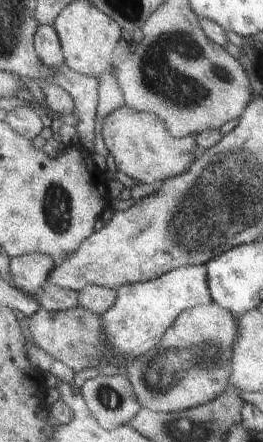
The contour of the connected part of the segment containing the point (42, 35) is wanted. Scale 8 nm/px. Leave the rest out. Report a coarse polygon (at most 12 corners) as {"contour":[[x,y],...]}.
{"contour":[[41,24],[35,45],[43,65],[65,66],[64,51],[54,26]]}

